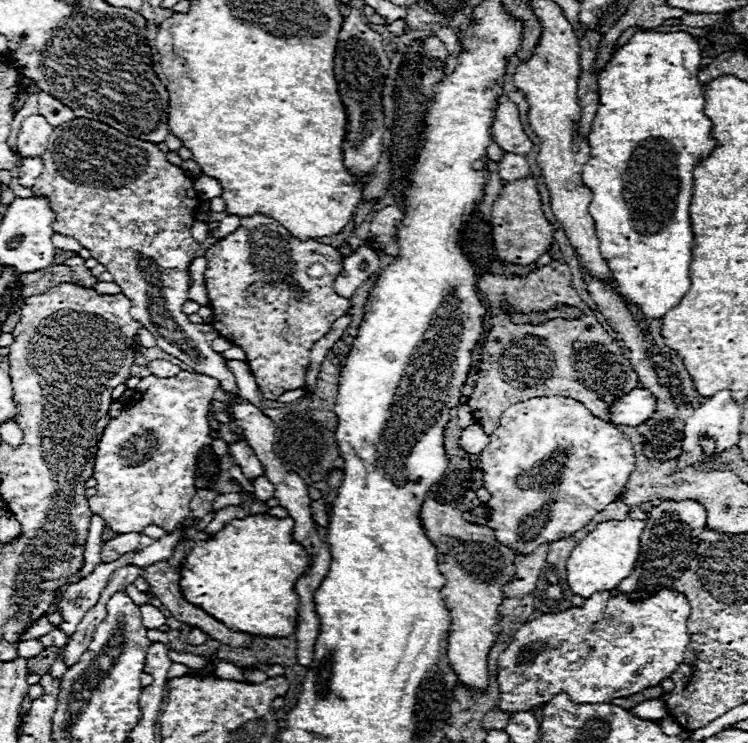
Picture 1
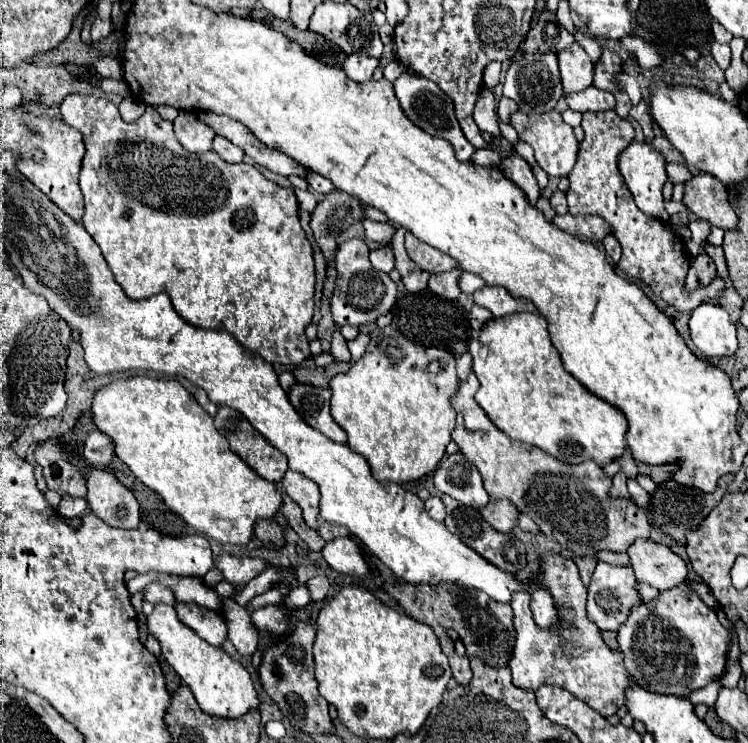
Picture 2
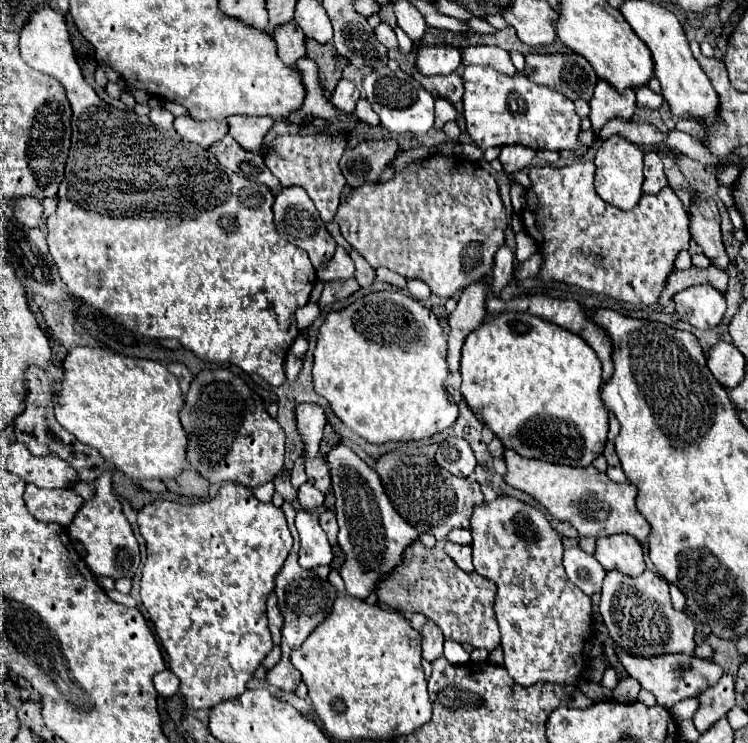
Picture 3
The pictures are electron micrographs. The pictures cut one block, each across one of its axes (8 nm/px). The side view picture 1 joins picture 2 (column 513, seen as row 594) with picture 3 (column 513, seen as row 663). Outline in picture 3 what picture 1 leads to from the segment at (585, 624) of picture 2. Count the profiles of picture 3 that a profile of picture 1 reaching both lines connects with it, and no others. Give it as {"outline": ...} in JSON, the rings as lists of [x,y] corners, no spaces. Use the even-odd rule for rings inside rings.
{"outline":[[[498,496],[494,502],[484,502],[474,508],[472,520],[472,560],[474,570],[496,582],[498,592],[494,600],[496,620],[502,632],[502,650],[504,666],[512,680],[522,686],[532,686],[536,682],[554,682],[564,686],[578,688],[584,682],[584,670],[588,656],[584,644],[592,638],[592,602],[590,598],[576,588],[564,572],[562,566],[562,538],[550,526],[544,512],[524,504],[510,496]]]}

